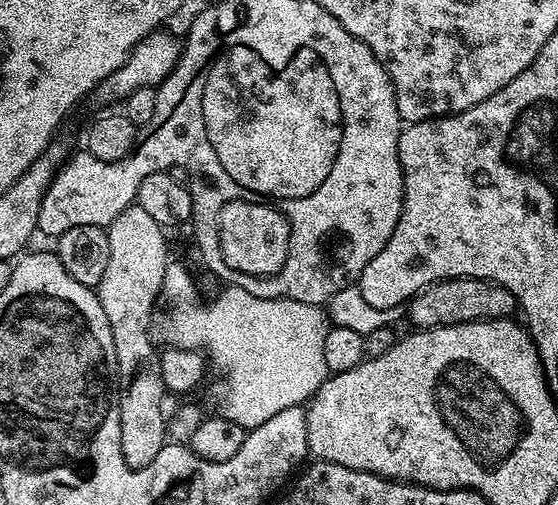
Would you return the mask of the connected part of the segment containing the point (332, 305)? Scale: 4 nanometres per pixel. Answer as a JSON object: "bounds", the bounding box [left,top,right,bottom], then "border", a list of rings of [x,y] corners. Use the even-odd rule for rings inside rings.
{"bounds":[163,265,394,430],"border":[[[170,265],[163,280],[163,302],[169,305],[169,315],[165,318],[165,338],[170,347],[178,350],[200,350],[204,353],[208,365],[213,366],[225,377],[225,391],[221,394],[220,417],[235,420],[235,424],[254,430],[259,424],[267,424],[271,416],[283,412],[283,408],[295,408],[308,403],[314,392],[324,384],[330,372],[327,360],[323,360],[323,343],[327,341],[327,332],[332,323],[339,328],[351,328],[360,334],[371,332],[380,326],[388,326],[394,320],[394,311],[376,310],[363,300],[356,285],[348,286],[327,303],[329,318],[322,307],[303,304],[290,298],[260,298],[243,292],[243,288],[225,286],[218,298],[210,302],[201,302],[197,295],[197,282],[185,266]]]}

